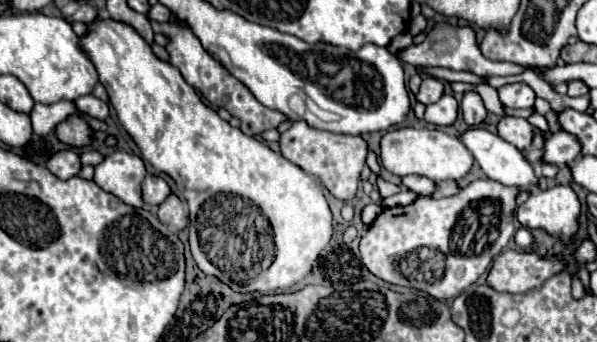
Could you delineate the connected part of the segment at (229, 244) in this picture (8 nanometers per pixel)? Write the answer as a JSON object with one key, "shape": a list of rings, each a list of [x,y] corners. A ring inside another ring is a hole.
{"shape":[[[98,16],[92,24],[88,24],[88,32],[80,38],[80,48],[82,52],[90,58],[90,62],[94,64],[100,82],[104,84],[108,96],[110,96],[110,104],[114,106],[120,124],[124,126],[124,130],[134,138],[134,142],[138,144],[142,156],[146,162],[150,162],[156,170],[166,172],[168,176],[172,176],[176,180],[176,186],[182,190],[188,208],[190,208],[190,248],[192,248],[192,256],[198,264],[198,268],[204,274],[216,276],[220,278],[224,284],[228,284],[232,290],[236,292],[270,292],[270,290],[278,290],[278,288],[290,288],[296,282],[300,282],[306,274],[310,274],[314,260],[318,258],[320,250],[328,244],[328,240],[332,238],[332,214],[330,208],[326,204],[326,198],[322,194],[320,184],[316,182],[316,178],[312,178],[308,172],[304,172],[302,168],[298,168],[296,164],[288,162],[282,154],[270,150],[264,142],[260,142],[254,136],[246,136],[240,128],[232,128],[226,120],[222,120],[214,108],[206,106],[200,96],[196,94],[196,90],[182,78],[182,74],[168,62],[162,62],[152,48],[148,46],[148,42],[144,42],[144,38],[140,38],[140,34],[136,30],[132,30],[132,26],[128,26],[126,22],[116,22],[112,18],[102,18]]]}

